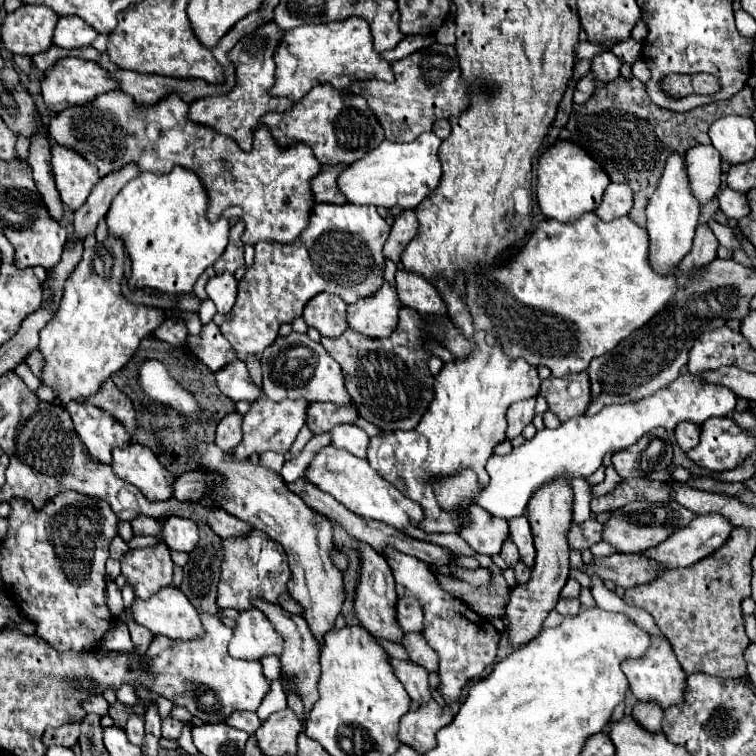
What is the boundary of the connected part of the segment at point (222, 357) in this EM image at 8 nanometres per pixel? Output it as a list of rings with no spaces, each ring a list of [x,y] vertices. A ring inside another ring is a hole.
[[[216,323],[204,325],[200,335],[188,335],[186,341],[192,345],[194,355],[214,373],[238,359],[234,357],[234,349],[230,347],[228,339],[222,337]]]

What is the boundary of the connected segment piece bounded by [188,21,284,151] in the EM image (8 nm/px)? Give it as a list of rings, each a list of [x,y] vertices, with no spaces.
[[[266,23],[262,27],[258,27],[256,31],[252,31],[250,35],[242,37],[234,49],[230,51],[230,59],[236,65],[236,87],[228,93],[228,95],[220,95],[220,97],[206,97],[206,99],[196,99],[190,105],[190,113],[188,117],[196,123],[204,123],[214,127],[216,131],[232,137],[234,141],[238,141],[238,145],[244,151],[252,149],[252,135],[254,135],[254,125],[260,121],[260,117],[264,113],[270,111],[268,101],[268,89],[272,89],[272,85],[276,83],[276,63],[274,63],[274,53],[280,45],[284,37],[284,31],[274,23]]]

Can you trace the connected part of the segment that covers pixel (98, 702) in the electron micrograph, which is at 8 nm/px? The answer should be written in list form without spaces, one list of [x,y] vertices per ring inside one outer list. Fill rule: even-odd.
[[[94,695],[94,697],[90,697],[90,699],[84,703],[84,709],[86,709],[86,713],[96,713],[96,715],[104,717],[104,715],[108,715],[110,705],[108,705],[108,701],[106,701],[102,695]]]

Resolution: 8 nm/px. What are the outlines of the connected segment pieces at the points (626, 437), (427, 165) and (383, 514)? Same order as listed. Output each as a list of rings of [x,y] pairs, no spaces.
[[[684,371],[678,379],[674,379],[674,383],[658,389],[654,395],[646,399],[628,401],[622,405],[606,405],[600,413],[590,417],[580,415],[568,419],[560,423],[558,429],[544,427],[530,441],[512,449],[512,453],[504,457],[492,455],[486,467],[490,475],[488,485],[480,485],[478,477],[468,467],[458,471],[456,475],[434,477],[430,479],[430,485],[434,489],[438,503],[446,511],[478,505],[486,509],[490,515],[510,521],[526,511],[526,505],[532,499],[534,491],[538,491],[546,483],[566,477],[576,479],[576,477],[592,475],[602,465],[602,459],[606,455],[624,451],[652,429],[664,427],[666,431],[672,431],[682,421],[692,421],[696,425],[702,425],[710,417],[728,417],[734,411],[734,407],[736,407],[736,395],[730,389],[726,389],[724,385],[700,381],[698,377]]]
[[[422,133],[416,141],[410,143],[394,143],[384,141],[374,151],[364,155],[362,159],[354,161],[346,167],[346,171],[338,177],[338,187],[346,195],[350,203],[356,205],[382,205],[386,209],[390,207],[402,207],[402,209],[414,209],[418,203],[430,195],[440,181],[442,167],[438,159],[440,139],[434,133]]]
[[[328,445],[316,453],[316,457],[312,459],[312,463],[308,467],[308,479],[314,485],[318,485],[322,491],[334,495],[334,499],[338,499],[346,509],[354,511],[356,515],[388,523],[396,529],[406,529],[414,523],[420,523],[424,517],[422,507],[416,501],[402,495],[392,483],[384,481],[370,467],[370,463],[366,459],[358,459],[358,457],[346,453],[344,449],[336,449],[332,445]]]

